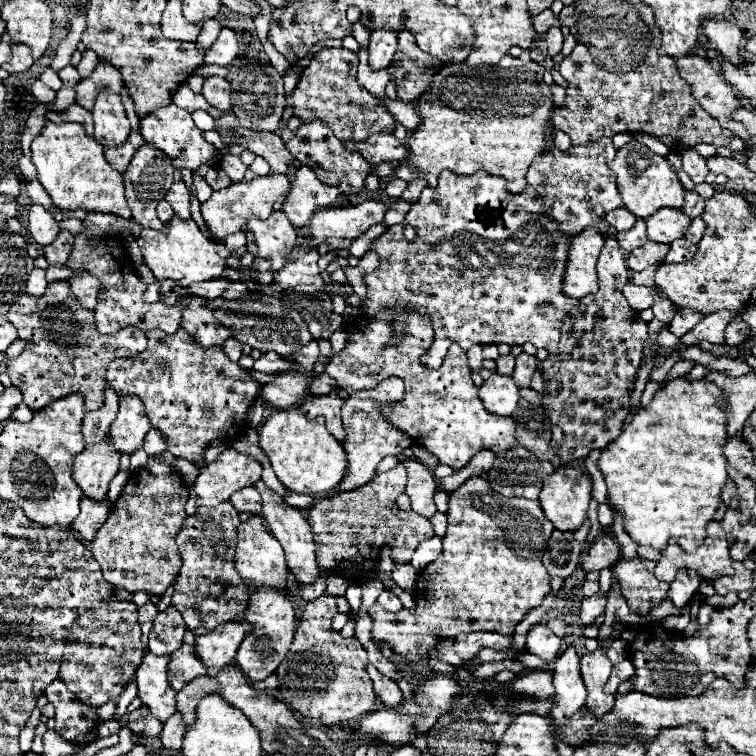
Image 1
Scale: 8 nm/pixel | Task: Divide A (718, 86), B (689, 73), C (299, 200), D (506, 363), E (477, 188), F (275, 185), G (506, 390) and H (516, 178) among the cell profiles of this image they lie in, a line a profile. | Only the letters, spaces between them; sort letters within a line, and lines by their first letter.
A B
C
D
E
F
G
H

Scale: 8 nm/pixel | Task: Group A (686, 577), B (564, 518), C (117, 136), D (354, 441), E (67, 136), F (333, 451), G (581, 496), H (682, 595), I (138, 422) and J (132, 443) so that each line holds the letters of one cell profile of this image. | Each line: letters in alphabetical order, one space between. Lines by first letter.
A H
B G
C
D
E
F
I J

